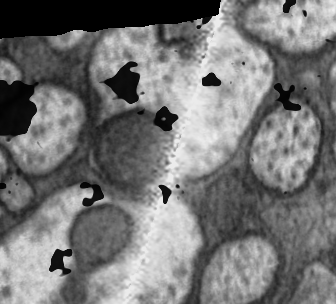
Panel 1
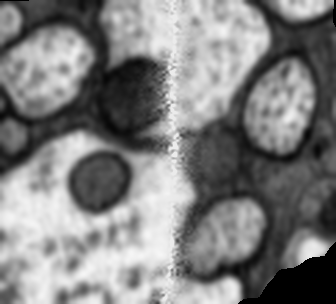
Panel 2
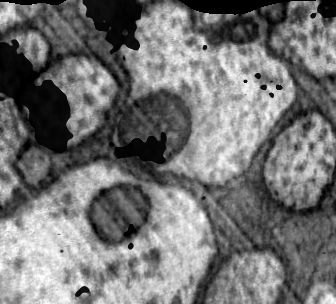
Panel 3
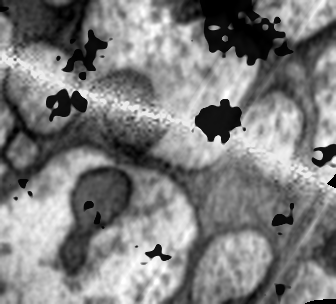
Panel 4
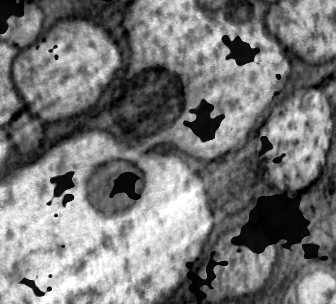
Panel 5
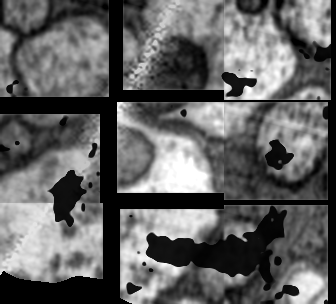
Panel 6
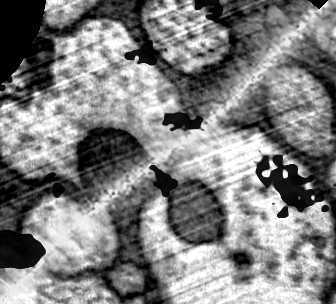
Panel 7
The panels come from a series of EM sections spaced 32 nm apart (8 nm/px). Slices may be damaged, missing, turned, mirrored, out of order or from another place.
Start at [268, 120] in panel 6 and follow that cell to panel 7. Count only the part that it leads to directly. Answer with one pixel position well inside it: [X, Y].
[188, 34]

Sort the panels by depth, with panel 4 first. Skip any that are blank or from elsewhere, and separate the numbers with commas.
4, 1, 7, 3, 2, 6, 5

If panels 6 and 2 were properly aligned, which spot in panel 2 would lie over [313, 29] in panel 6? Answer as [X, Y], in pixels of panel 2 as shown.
[282, 0]

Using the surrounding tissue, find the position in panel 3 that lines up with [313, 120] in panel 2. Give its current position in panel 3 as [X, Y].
[334, 175]

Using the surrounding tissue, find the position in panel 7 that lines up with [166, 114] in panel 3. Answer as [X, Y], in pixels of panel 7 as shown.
[101, 150]

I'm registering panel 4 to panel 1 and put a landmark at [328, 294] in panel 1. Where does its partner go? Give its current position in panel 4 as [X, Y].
[320, 292]

